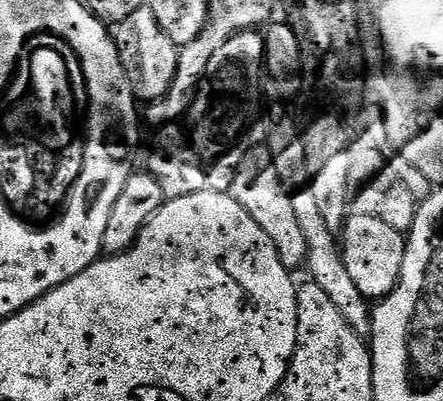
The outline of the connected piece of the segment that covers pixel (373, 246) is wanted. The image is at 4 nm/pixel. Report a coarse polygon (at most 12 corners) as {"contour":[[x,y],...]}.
{"contour":[[353,213],[339,242],[370,301],[401,280],[406,236]]}

